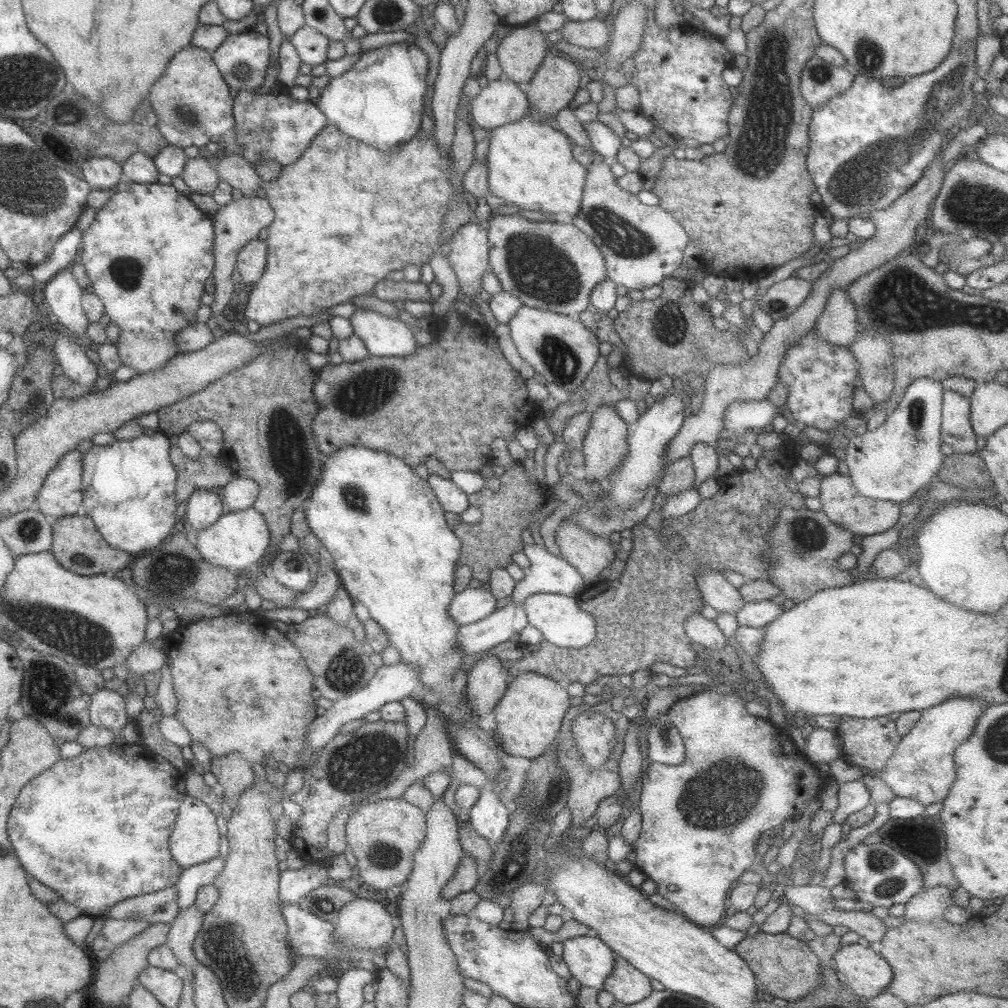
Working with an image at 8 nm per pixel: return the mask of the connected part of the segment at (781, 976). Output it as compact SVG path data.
M760 930L753 937L747 935L733 951L739 954L754 972L760 998L771 993L777 1002L783 1003L804 998L820 987L821 960L807 943L790 936L787 932L766 933Z

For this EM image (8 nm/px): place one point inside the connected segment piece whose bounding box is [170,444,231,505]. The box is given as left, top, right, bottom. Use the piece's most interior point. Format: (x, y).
(208, 471)

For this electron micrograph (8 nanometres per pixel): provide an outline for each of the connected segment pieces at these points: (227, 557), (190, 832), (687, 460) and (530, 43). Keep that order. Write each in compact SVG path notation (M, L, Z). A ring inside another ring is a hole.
M250 507L222 514L212 526L198 531L194 544L209 564L236 572L248 572L266 556L270 547L270 534L266 517L262 517L262 513L254 507Z
M186 794L176 819L175 828L169 840L174 860L182 867L206 863L220 854L220 832L216 824L217 814L205 802Z
M690 456L682 457L670 463L665 469L658 488L669 498L679 492L692 488L695 484L695 470Z
M536 25L512 28L496 52L507 80L527 86L542 65L547 43L544 32Z

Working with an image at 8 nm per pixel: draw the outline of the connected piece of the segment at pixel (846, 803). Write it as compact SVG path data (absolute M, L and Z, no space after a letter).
M861 779L840 783L837 796L839 804L834 811L832 822L838 824L842 824L852 813L862 810L871 803L870 791Z

